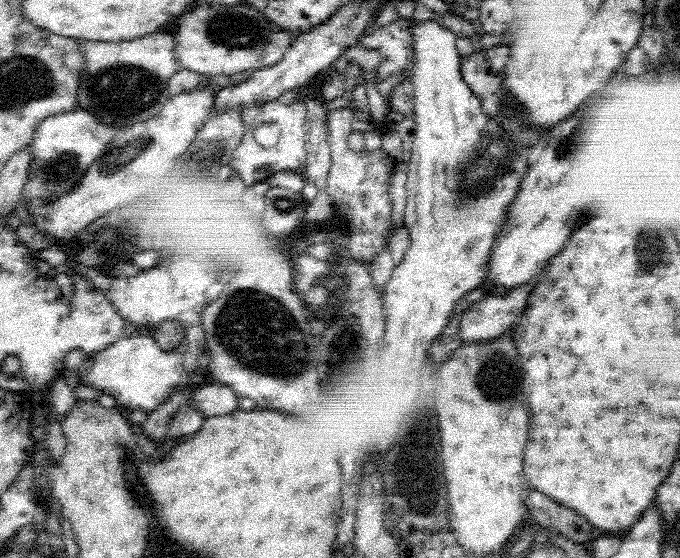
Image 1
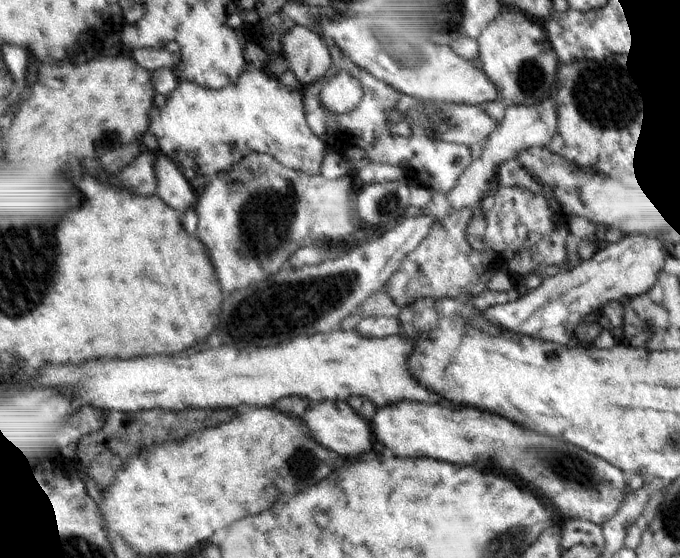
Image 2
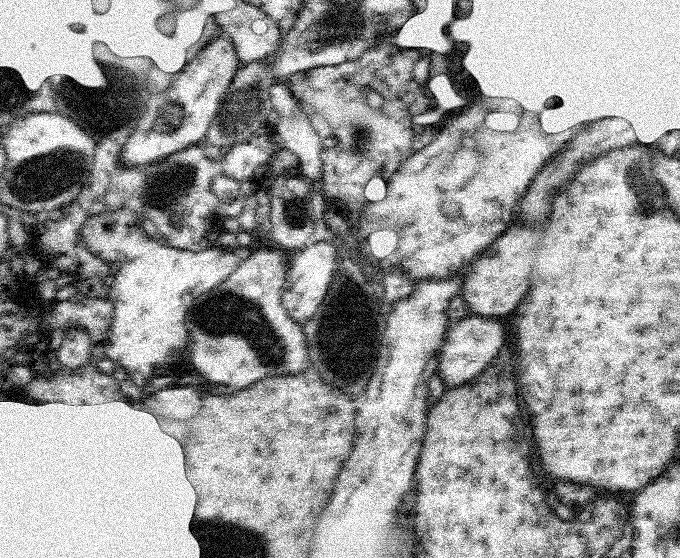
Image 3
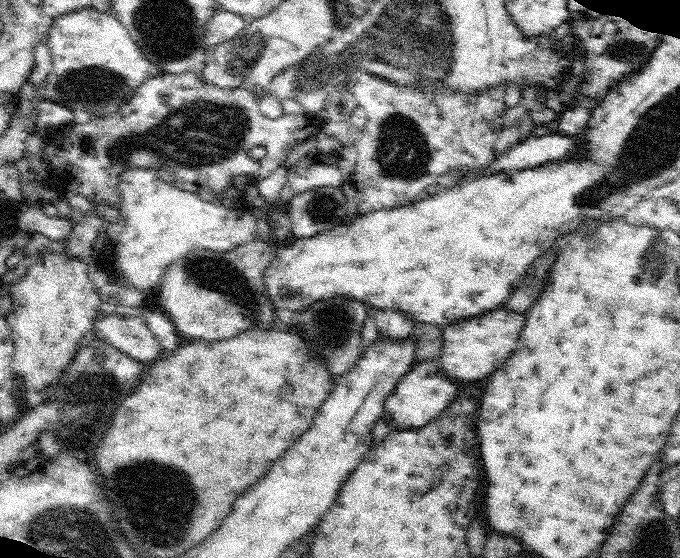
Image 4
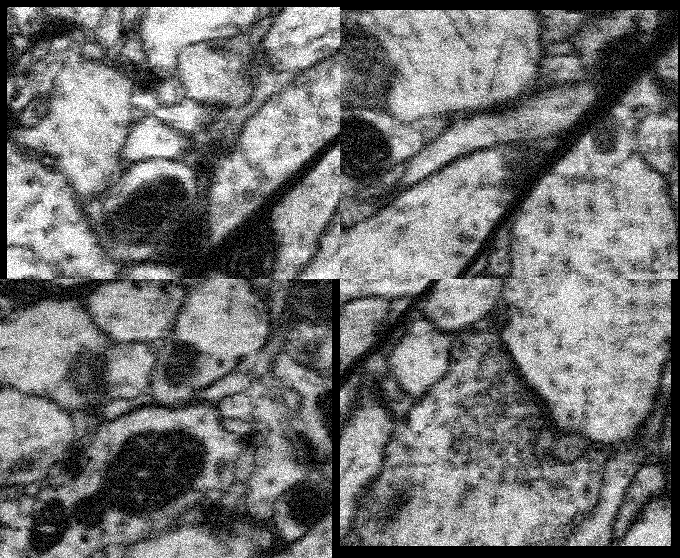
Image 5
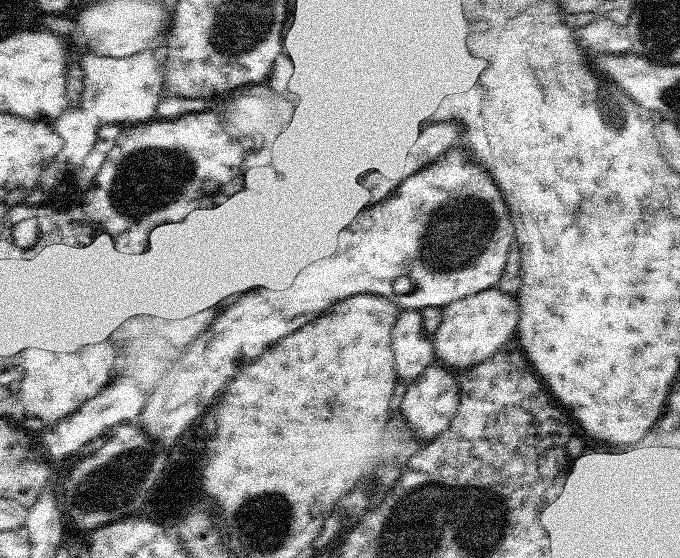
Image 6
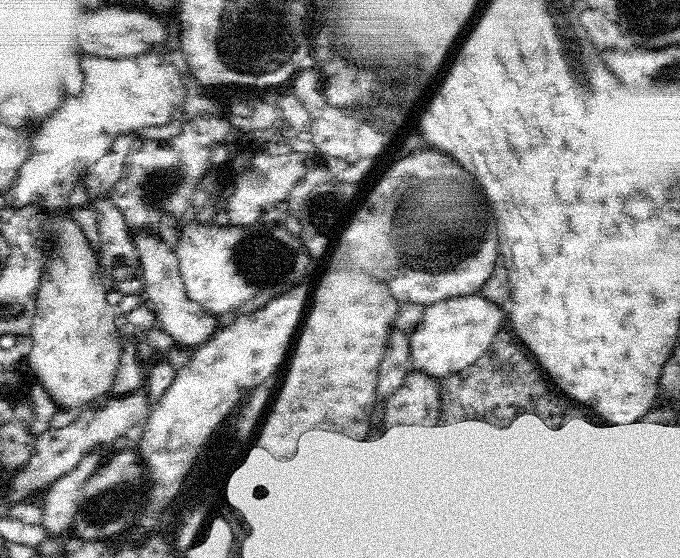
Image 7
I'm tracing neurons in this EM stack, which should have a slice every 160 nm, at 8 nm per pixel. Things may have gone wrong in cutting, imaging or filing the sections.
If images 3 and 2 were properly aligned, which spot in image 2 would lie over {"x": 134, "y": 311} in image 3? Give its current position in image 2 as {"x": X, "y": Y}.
{"x": 235, "y": 99}

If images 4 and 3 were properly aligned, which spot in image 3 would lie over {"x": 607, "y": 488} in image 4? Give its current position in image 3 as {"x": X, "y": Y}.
{"x": 661, "y": 390}

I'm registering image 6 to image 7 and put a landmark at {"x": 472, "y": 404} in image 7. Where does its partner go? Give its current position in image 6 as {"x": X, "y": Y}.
{"x": 482, "y": 410}

